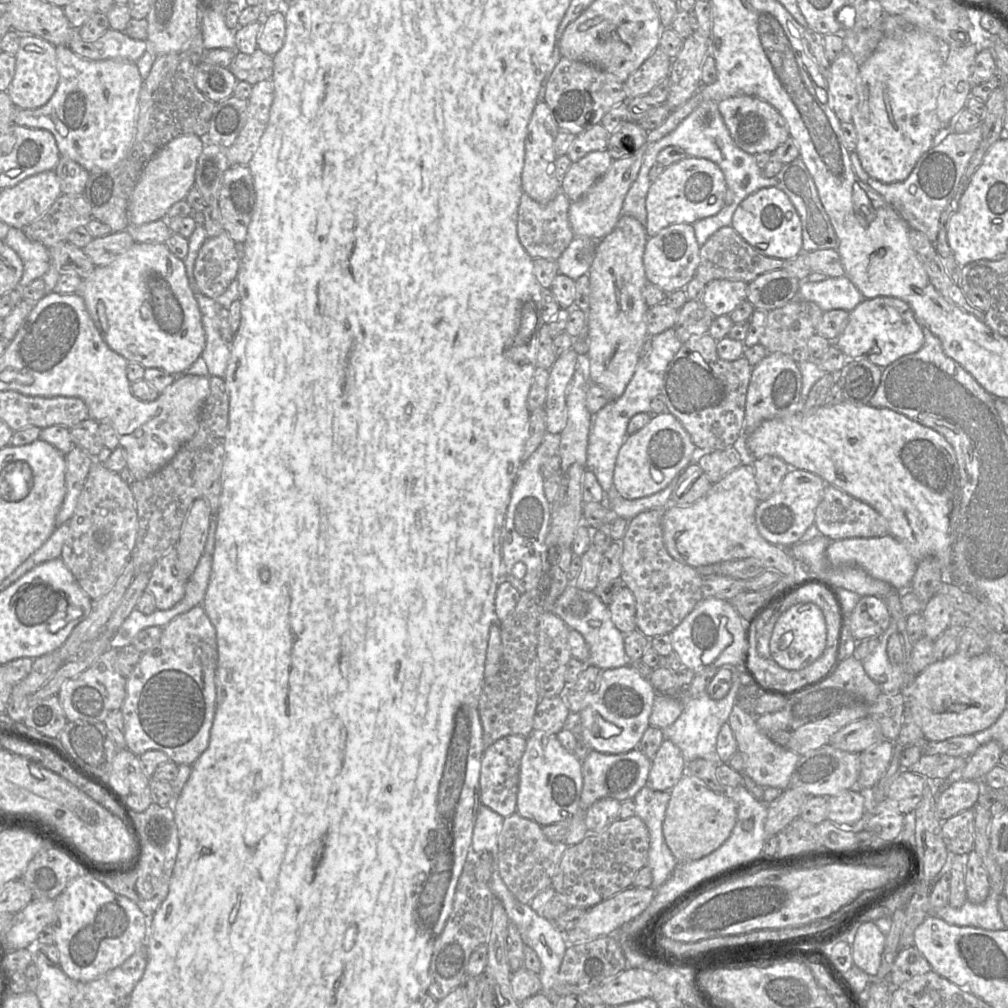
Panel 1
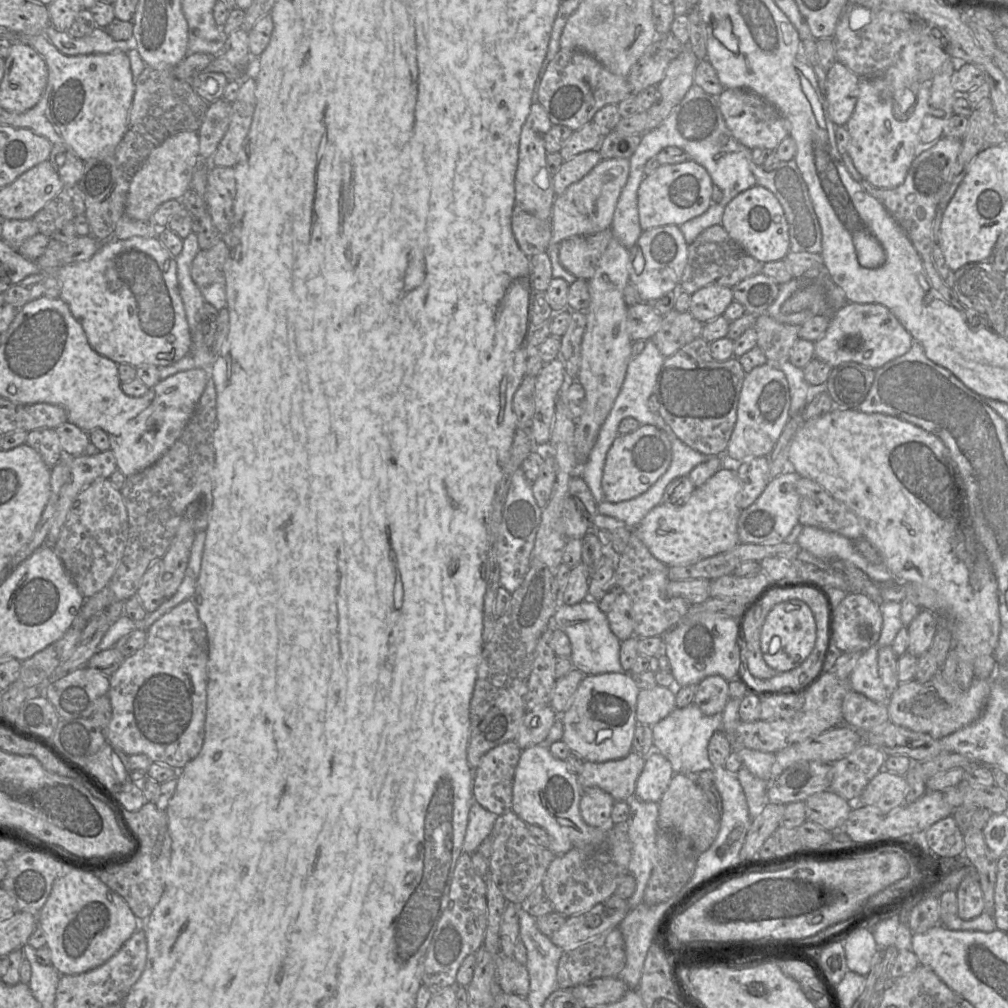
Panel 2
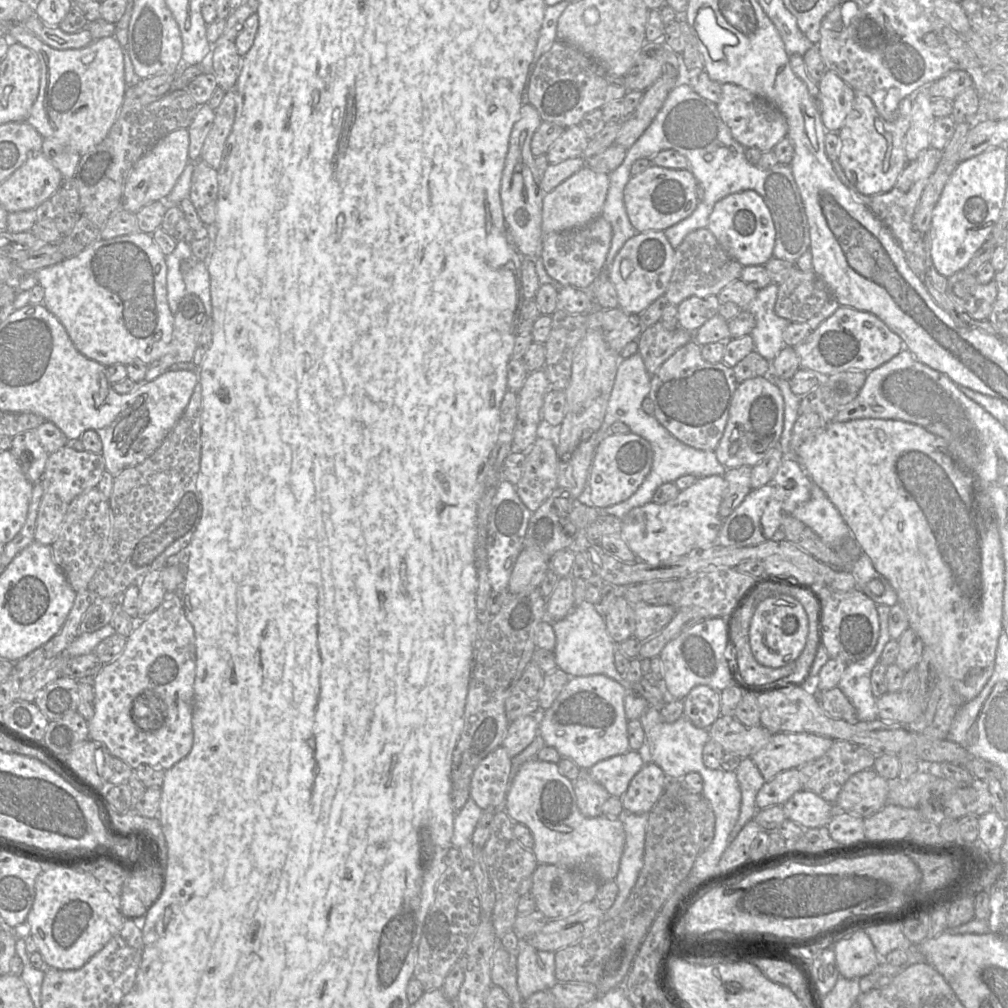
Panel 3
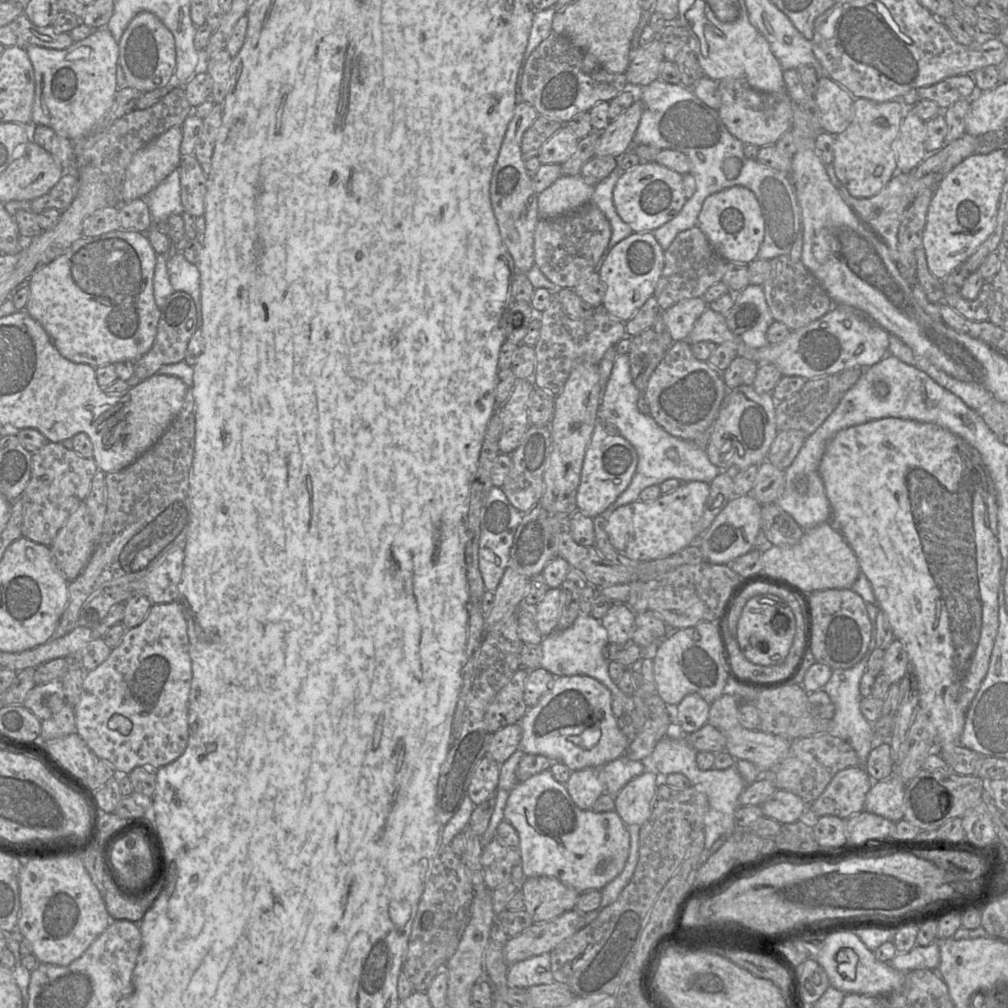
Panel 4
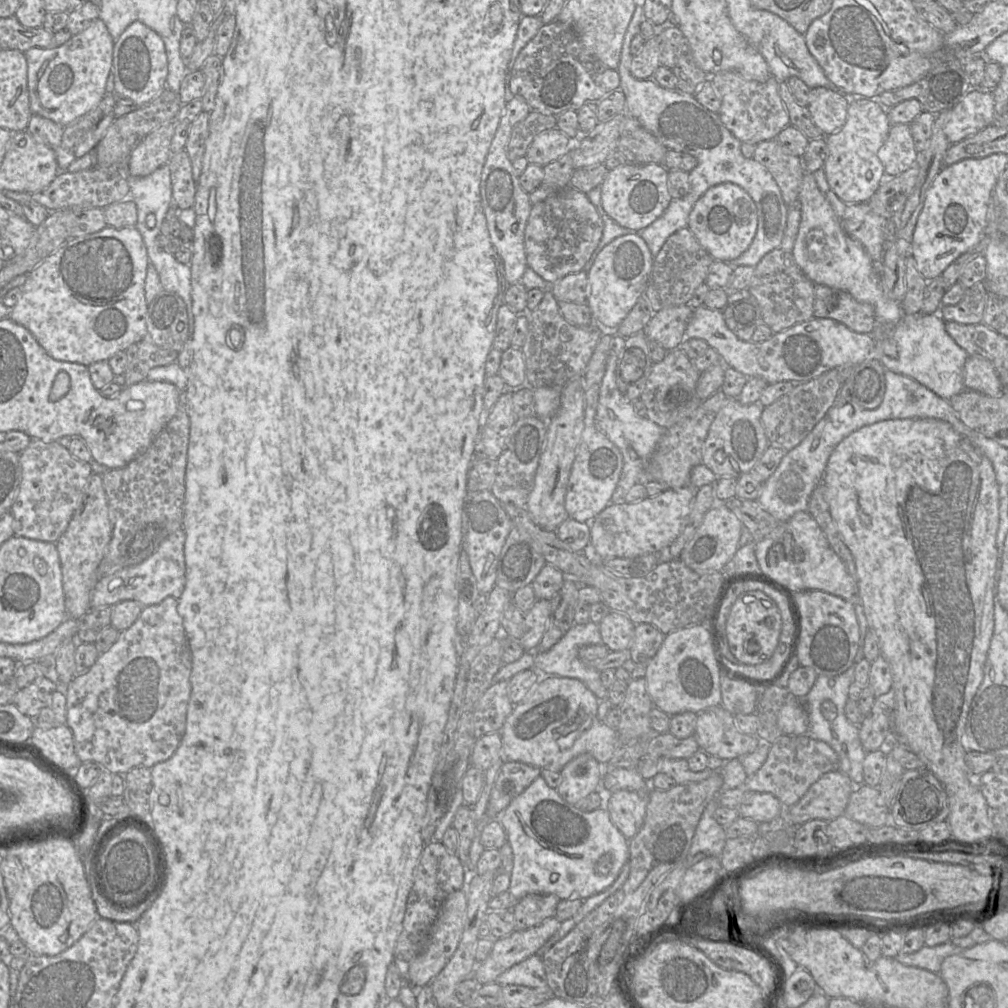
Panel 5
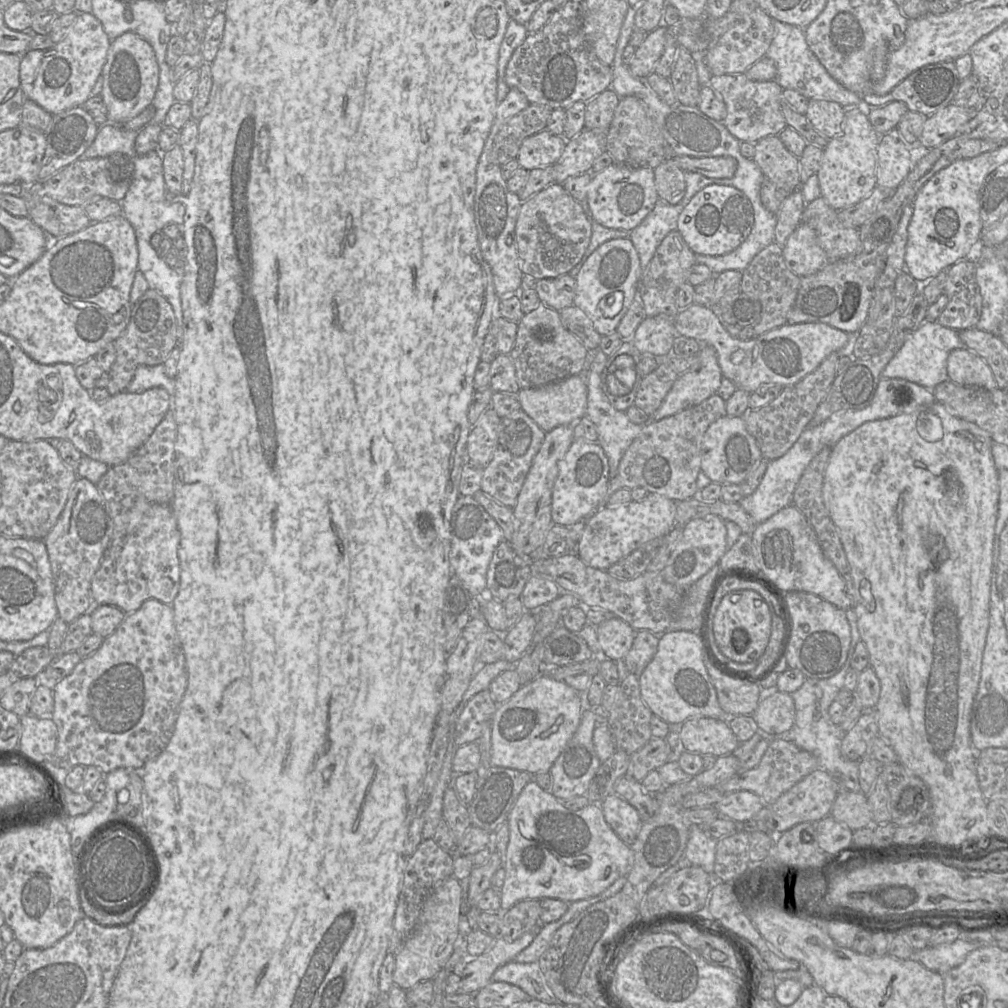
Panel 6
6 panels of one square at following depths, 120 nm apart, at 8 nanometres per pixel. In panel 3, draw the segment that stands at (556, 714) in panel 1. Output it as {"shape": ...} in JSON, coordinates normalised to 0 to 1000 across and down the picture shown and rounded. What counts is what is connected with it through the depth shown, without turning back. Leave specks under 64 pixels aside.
{"shape":[[[537,706],[518,710],[506,716],[498,740],[507,752],[516,748],[535,728],[535,709]]]}

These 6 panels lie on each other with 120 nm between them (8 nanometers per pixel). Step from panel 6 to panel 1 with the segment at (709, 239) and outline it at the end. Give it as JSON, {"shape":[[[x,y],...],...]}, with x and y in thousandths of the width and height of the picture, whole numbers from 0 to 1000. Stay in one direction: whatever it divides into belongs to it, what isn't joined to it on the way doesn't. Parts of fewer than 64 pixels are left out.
{"shape":[[[764,185],[741,194],[730,206],[725,224],[745,244],[758,253],[781,258],[796,250],[796,224],[794,216],[774,188]]]}

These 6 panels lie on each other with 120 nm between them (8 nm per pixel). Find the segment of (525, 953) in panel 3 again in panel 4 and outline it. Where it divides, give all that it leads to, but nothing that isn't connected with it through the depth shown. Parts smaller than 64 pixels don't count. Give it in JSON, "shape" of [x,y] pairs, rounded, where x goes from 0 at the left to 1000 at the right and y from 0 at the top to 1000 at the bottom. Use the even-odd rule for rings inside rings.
{"shape":[[[546,944],[512,954],[505,958],[503,964],[504,979],[522,981],[537,976],[548,976],[550,973]],[[535,958],[540,960],[539,965],[532,963]]]}

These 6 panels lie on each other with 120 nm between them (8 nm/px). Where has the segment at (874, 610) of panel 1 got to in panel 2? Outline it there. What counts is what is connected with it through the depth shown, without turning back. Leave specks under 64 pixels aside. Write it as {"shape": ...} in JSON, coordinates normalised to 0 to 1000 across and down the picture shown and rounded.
{"shape":[[[841,588],[826,605],[826,634],[836,648],[856,647],[871,636],[876,612],[873,600],[862,592]]]}

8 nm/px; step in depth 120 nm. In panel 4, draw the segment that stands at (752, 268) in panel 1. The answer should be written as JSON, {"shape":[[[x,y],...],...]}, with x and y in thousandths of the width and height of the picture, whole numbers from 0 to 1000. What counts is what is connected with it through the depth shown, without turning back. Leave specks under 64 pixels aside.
{"shape":[[[692,224],[675,230],[659,251],[659,265],[656,275],[653,278],[648,294],[658,309],[666,306],[676,298],[695,295],[706,283],[715,280],[721,267],[721,258],[716,256],[713,251],[703,241],[699,232]]]}

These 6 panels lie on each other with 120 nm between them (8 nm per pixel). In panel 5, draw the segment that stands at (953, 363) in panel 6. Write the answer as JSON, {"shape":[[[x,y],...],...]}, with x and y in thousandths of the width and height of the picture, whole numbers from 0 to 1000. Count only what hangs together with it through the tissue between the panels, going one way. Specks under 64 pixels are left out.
{"shape":[[[960,352],[956,362],[957,385],[983,394],[993,393],[996,385],[986,362],[971,352]]]}

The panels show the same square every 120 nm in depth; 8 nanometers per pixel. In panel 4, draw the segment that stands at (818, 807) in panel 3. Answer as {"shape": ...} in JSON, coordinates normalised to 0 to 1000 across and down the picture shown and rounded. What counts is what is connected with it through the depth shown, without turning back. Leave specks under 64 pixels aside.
{"shape":[[[771,784],[754,800],[759,811],[768,813],[774,817],[790,815],[802,806],[802,798],[780,784]]]}

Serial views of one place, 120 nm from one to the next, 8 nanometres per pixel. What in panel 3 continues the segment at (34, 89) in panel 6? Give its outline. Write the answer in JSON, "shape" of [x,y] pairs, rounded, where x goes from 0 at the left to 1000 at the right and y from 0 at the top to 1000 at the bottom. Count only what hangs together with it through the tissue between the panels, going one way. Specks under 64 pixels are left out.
{"shape":[[[14,24],[7,36],[34,51],[41,63],[39,93],[26,121],[43,137],[66,143],[79,154],[100,142],[116,117],[126,88],[122,47],[118,41],[107,36],[92,40],[82,48],[59,50],[44,43],[22,24]]]}

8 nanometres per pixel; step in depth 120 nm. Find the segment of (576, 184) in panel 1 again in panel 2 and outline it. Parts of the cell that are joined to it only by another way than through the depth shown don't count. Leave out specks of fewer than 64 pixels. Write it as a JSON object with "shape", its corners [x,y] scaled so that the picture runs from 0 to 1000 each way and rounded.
{"shape":[[[583,149],[560,160],[554,171],[549,174],[552,194],[558,192],[564,184],[576,179],[596,159],[593,149]]]}

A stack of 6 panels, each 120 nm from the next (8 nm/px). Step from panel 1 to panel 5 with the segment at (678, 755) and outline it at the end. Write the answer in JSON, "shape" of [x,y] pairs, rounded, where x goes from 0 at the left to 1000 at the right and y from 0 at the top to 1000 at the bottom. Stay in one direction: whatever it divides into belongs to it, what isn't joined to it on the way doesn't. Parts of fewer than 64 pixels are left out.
{"shape":[[[612,784],[606,787],[602,804],[608,817],[625,833],[637,821],[641,801],[642,789],[626,784]]]}

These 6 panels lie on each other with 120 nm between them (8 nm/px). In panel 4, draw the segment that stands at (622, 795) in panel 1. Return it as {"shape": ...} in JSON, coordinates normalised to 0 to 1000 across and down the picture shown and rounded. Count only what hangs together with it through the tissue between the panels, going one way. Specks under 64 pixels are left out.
{"shape":[[[620,749],[603,756],[594,762],[595,773],[600,779],[600,786],[610,791],[628,772],[639,766],[639,759],[634,754],[626,754]]]}

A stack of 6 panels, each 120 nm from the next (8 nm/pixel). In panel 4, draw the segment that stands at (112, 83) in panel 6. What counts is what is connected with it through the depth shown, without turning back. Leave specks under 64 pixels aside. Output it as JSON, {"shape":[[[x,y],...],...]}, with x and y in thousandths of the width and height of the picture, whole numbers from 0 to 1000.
{"shape":[[[137,13],[129,21],[118,41],[118,64],[127,86],[149,91],[164,85],[175,68],[174,39],[171,32],[152,13]]]}

